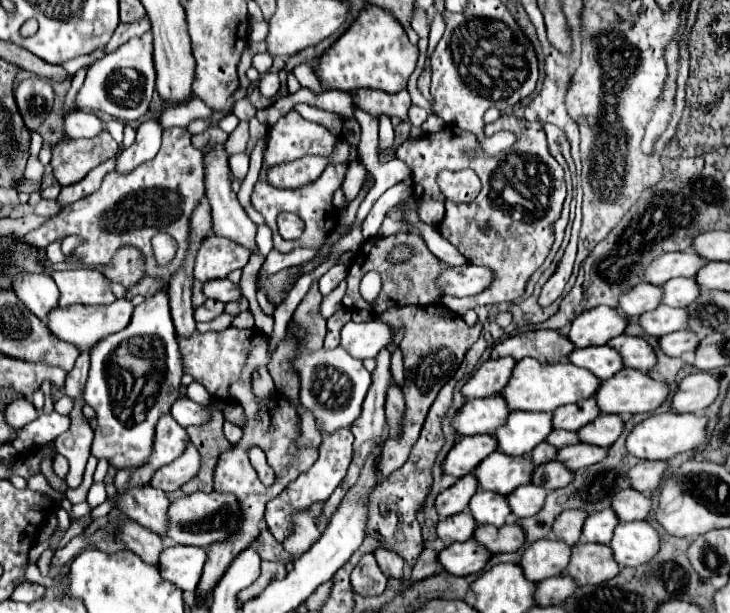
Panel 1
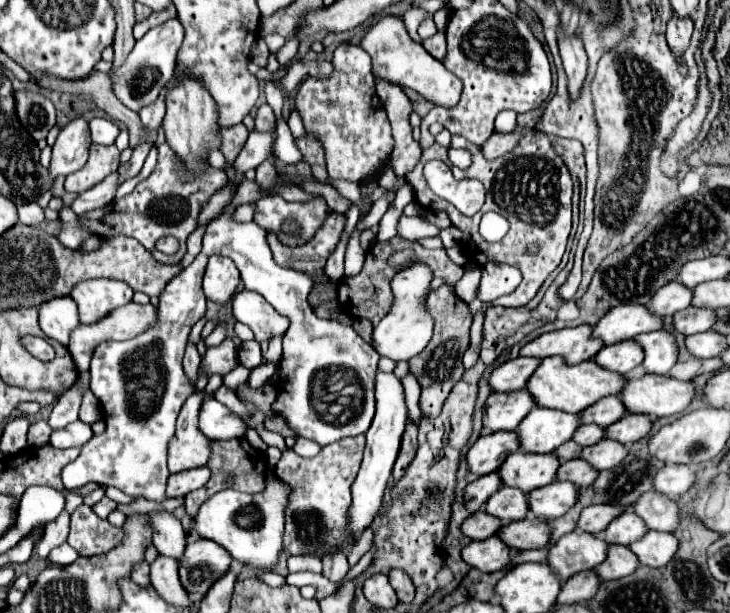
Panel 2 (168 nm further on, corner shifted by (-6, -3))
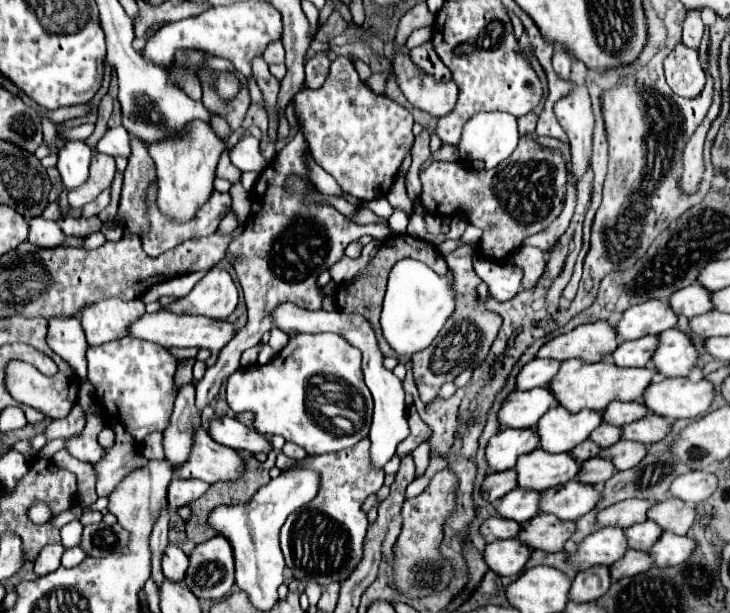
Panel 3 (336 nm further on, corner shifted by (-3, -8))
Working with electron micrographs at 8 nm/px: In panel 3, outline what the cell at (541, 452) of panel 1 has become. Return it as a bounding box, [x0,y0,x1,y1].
[571,441,601,461]

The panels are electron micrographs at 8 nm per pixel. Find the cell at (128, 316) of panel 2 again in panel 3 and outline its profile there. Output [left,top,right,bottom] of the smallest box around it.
[129,311,235,355]

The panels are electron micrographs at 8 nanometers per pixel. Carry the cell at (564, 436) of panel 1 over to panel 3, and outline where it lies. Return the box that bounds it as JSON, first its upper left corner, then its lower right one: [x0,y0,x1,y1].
[591,423,621,449]

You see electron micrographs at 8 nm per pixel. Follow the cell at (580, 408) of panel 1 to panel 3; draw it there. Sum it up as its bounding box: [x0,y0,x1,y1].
[603,401,649,427]

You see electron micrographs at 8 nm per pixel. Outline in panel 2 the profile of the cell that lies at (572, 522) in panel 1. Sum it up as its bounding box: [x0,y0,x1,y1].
[576,504,622,534]

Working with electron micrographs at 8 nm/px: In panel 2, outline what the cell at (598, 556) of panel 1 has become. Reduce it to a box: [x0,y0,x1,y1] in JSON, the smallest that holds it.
[594,546,638,582]

